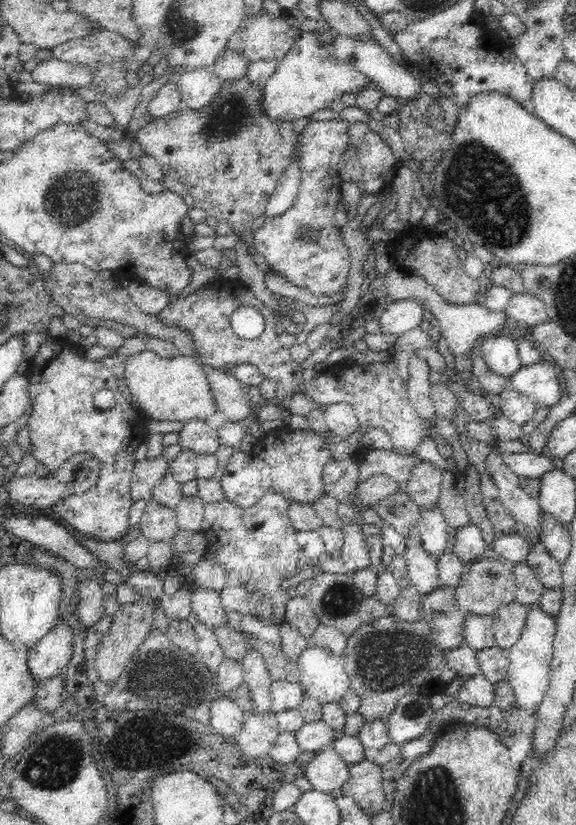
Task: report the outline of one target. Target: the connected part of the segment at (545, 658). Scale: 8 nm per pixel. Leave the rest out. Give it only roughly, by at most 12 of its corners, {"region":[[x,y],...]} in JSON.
{"region":[[528,606],[507,678],[535,715],[549,686],[555,617]]}

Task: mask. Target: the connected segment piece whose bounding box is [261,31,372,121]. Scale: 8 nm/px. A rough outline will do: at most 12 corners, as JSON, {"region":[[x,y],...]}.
{"region":[[301,32],[263,86],[272,120],[338,106],[371,80]]}

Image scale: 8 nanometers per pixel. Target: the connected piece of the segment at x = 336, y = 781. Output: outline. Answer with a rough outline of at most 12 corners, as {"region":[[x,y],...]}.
{"region":[[330,744],[306,764],[312,790],[339,794],[349,765]]}

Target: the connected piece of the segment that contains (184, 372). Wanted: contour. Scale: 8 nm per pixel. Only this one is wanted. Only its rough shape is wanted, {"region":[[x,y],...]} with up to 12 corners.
{"region":[[148,349],[123,359],[146,419],[205,421],[216,412],[194,357]]}

